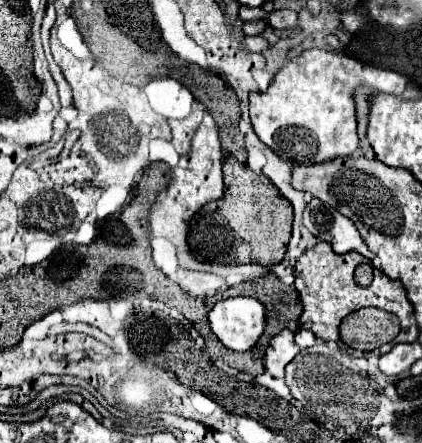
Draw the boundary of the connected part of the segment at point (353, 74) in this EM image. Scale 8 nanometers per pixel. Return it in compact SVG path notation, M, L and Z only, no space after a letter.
M306 49L296 59L288 61L272 79L264 93L250 95L250 117L258 139L268 145L282 161L290 165L318 165L334 157L344 157L356 151L358 147L358 121L356 121L356 103L354 91L358 85L370 85L376 93L400 97L406 89L406 79L388 69L360 63L354 57L324 51L324 49Z

